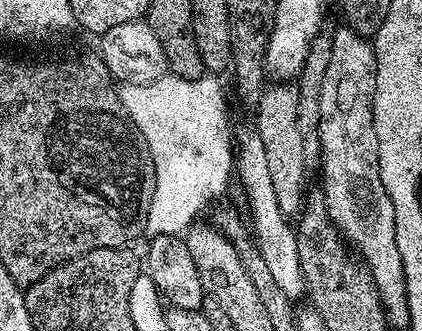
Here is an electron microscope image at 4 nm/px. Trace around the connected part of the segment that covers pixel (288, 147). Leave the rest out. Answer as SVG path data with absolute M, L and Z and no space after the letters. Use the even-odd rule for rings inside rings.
M292 83L272 88L276 89L268 87L259 94L260 106L256 109L254 129L260 134L262 148L266 151L266 167L270 167L270 180L274 183L274 196L278 199L278 207L284 214L296 215L302 208L302 194L305 192L304 176L306 176L302 135L296 129L300 90ZM300 192L302 192L301 197Z

